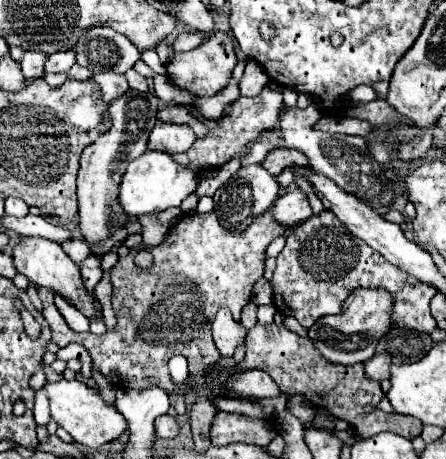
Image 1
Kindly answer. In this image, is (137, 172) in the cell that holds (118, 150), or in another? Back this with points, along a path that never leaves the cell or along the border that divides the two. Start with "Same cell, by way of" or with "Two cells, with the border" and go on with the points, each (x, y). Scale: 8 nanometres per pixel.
Two cells, with the border (133, 218), (124, 211), (123, 207), (120, 207), (120, 181), (122, 181), (128, 165), (135, 158), (146, 154), (148, 150)

